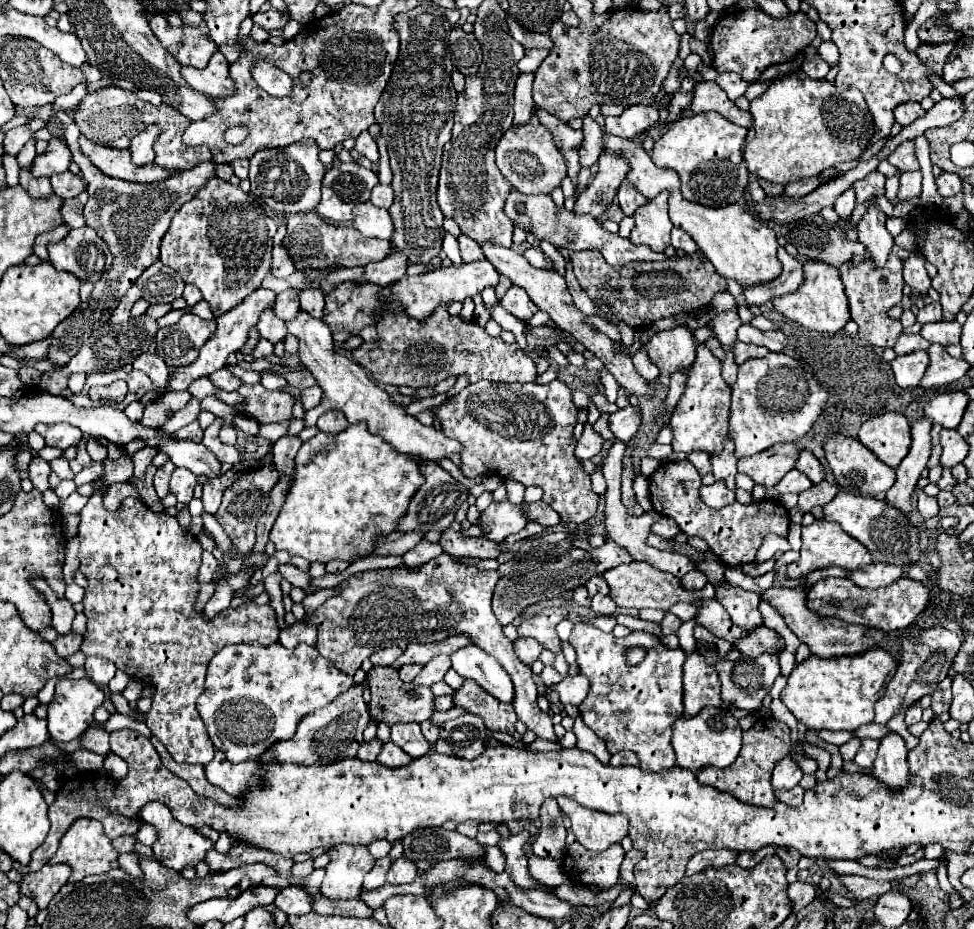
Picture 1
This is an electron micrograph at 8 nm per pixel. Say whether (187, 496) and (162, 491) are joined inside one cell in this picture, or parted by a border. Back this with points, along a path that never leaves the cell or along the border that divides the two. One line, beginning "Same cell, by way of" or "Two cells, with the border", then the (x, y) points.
Two cells, with the border (170, 493), (170, 479), (176, 467)

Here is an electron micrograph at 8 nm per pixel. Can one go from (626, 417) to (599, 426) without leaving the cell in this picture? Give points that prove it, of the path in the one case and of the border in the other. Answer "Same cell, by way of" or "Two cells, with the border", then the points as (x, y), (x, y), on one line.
Two cells, with the border (609, 414), (609, 420), (607, 420), (607, 422), (609, 422), (609, 430), (613, 432), (617, 440)

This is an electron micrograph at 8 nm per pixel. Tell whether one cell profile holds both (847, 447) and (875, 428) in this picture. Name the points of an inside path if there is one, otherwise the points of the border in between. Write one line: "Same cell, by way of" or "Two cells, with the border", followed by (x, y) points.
Two cells, with the border (858, 437), (881, 462), (895, 469)

